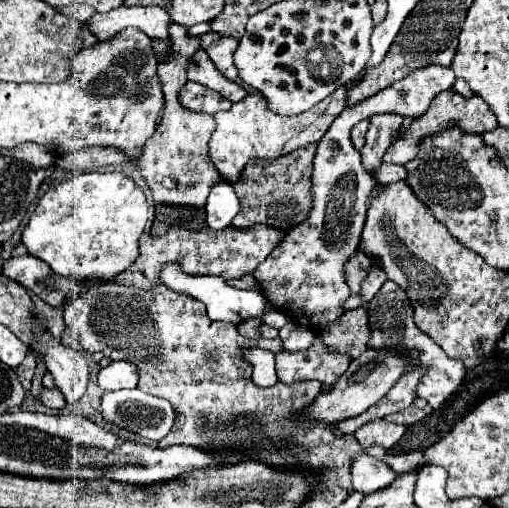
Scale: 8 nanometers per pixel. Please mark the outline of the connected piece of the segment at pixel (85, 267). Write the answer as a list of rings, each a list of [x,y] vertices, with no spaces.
[[[119,171],[81,173],[69,181],[59,183],[57,187],[51,187],[39,199],[35,213],[23,231],[23,245],[31,255],[43,259],[59,275],[75,279],[109,279],[131,267],[131,261],[135,261],[139,237],[147,223],[147,211],[149,203],[145,193],[131,177]]]

